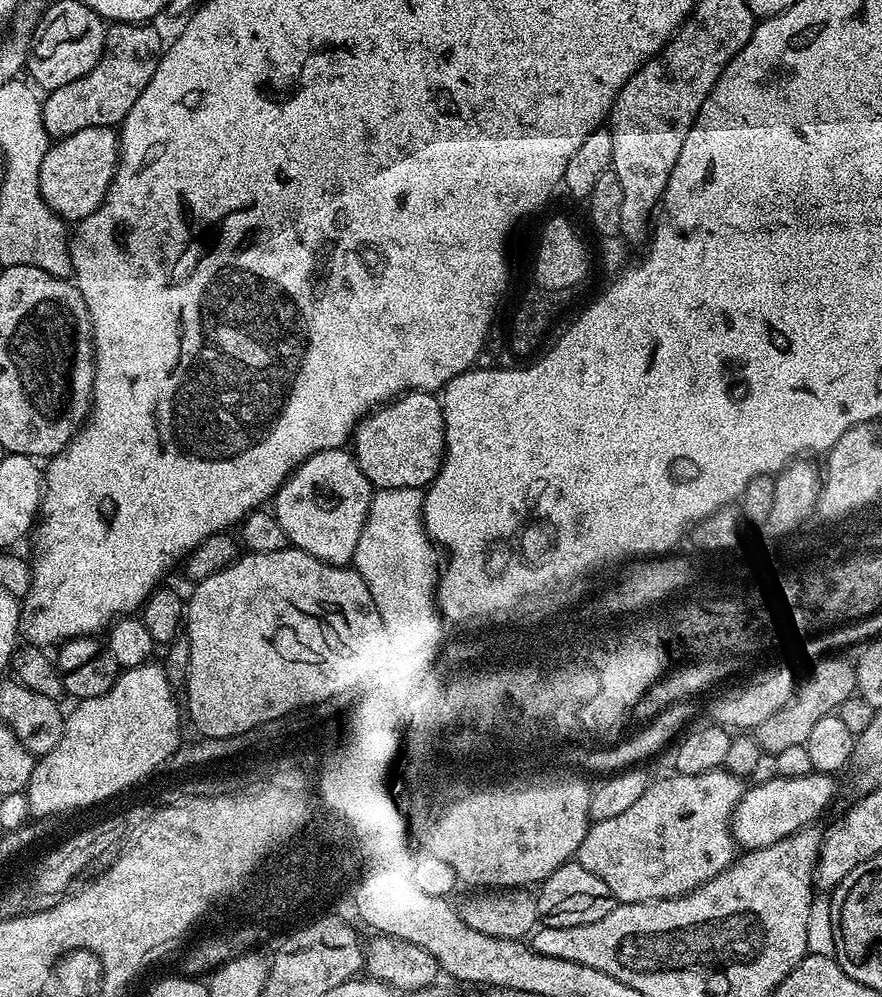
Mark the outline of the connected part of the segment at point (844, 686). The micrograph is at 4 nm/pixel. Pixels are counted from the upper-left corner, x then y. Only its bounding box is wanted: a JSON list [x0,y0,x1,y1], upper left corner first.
[754,654,857,753]

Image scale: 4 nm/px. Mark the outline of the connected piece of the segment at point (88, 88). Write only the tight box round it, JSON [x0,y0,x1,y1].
[43,23,165,141]

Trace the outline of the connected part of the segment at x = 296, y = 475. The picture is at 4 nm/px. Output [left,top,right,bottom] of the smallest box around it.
[274,447,374,564]

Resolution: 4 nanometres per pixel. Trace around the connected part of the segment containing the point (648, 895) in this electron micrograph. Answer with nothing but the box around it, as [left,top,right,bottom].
[575,767,745,904]

